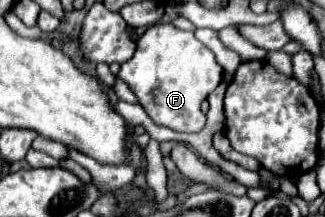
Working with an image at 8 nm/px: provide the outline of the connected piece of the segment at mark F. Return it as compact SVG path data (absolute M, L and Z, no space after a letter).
M157 23L139 37L135 55L121 65L117 77L131 87L157 125L197 133L205 125L205 115L199 109L201 101L221 83L223 69L215 61L215 55L193 33L181 31L173 23Z

